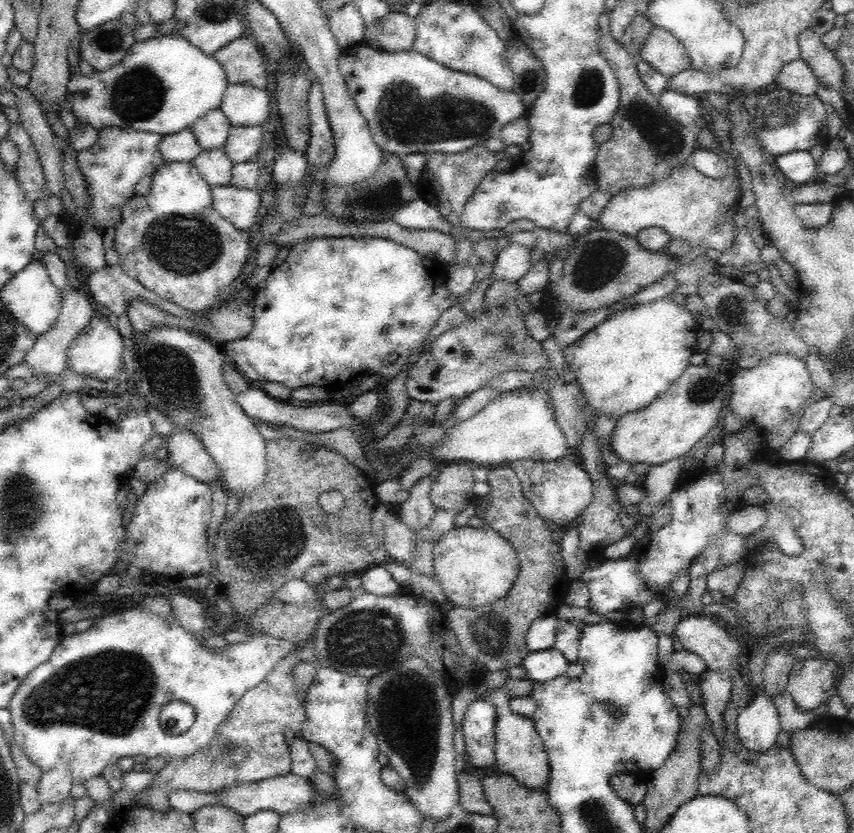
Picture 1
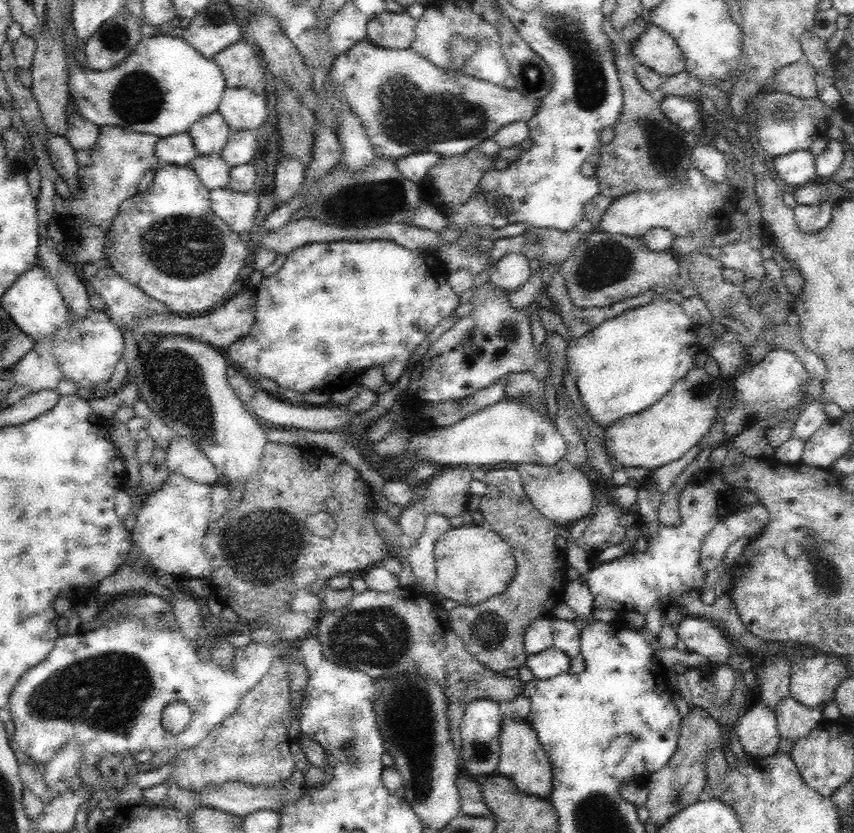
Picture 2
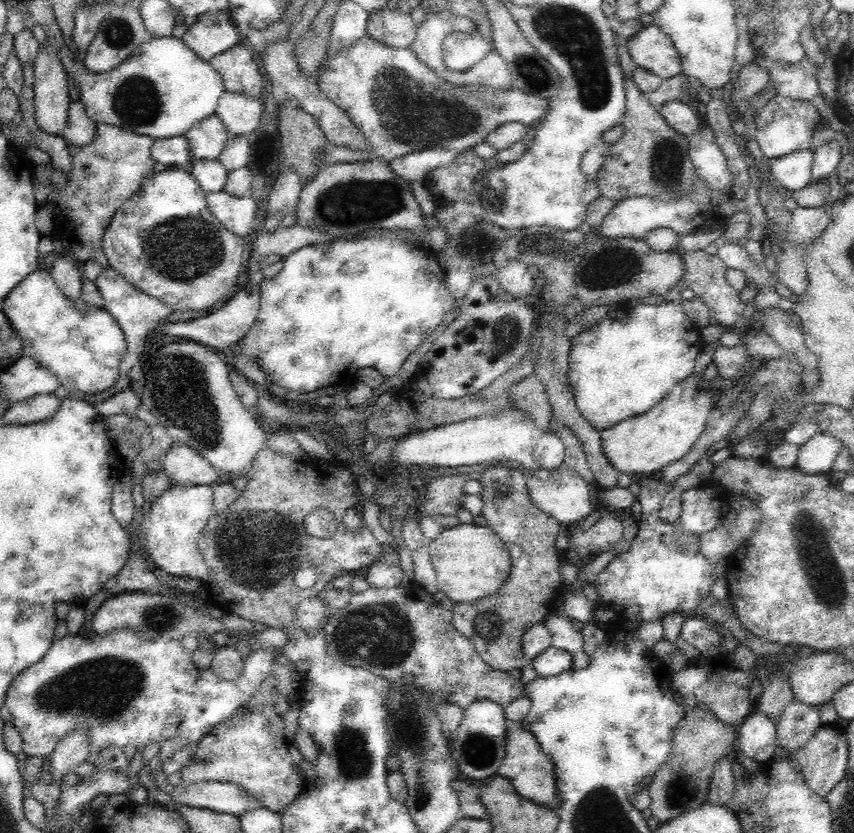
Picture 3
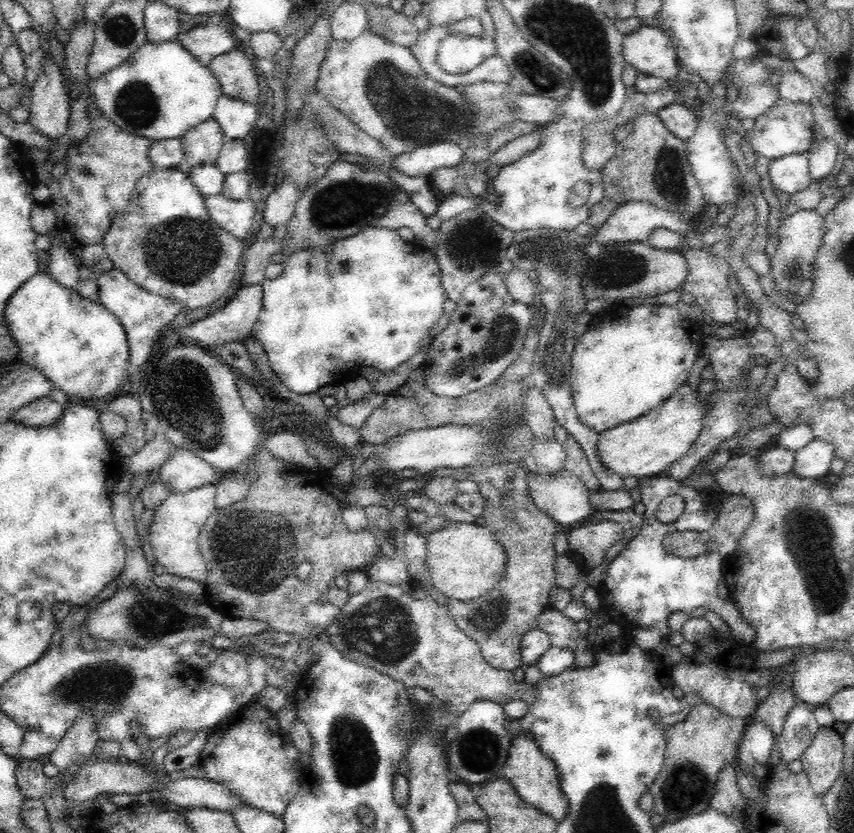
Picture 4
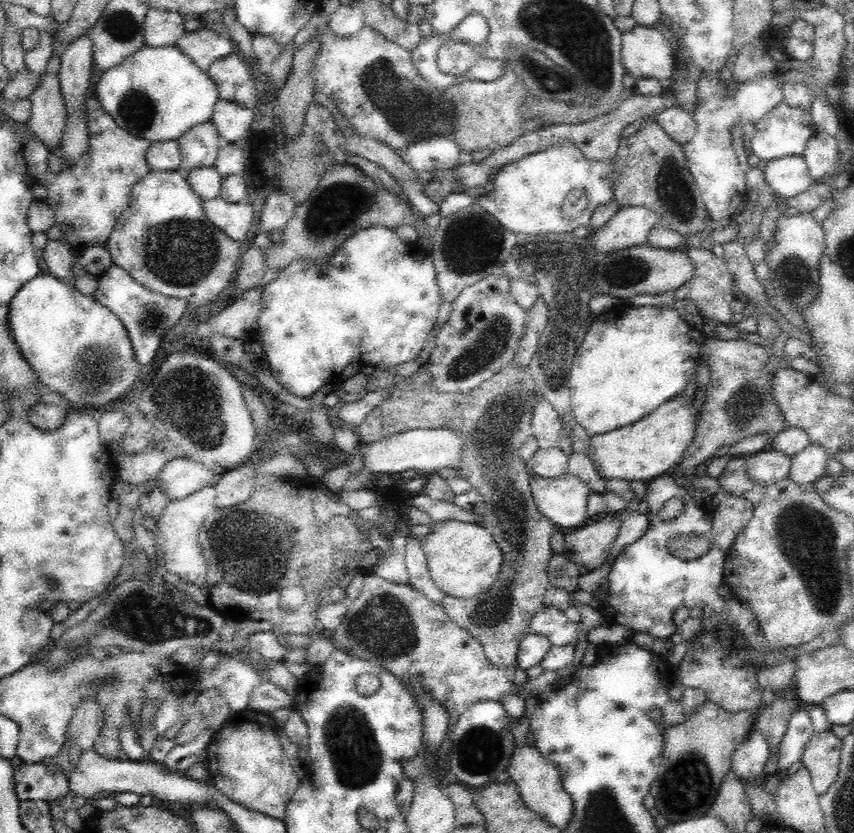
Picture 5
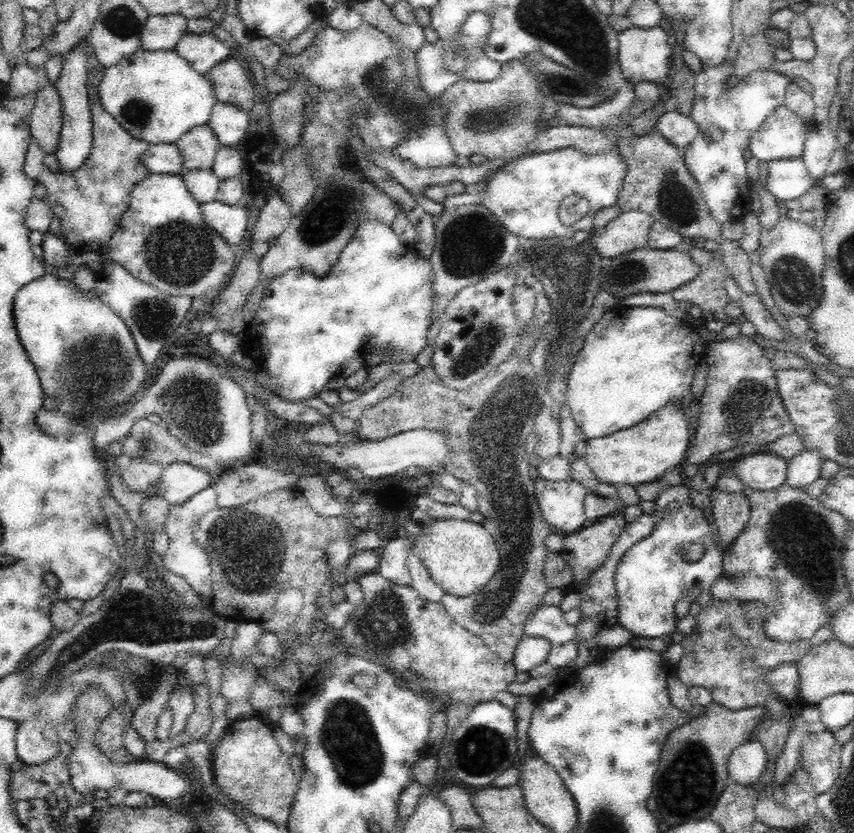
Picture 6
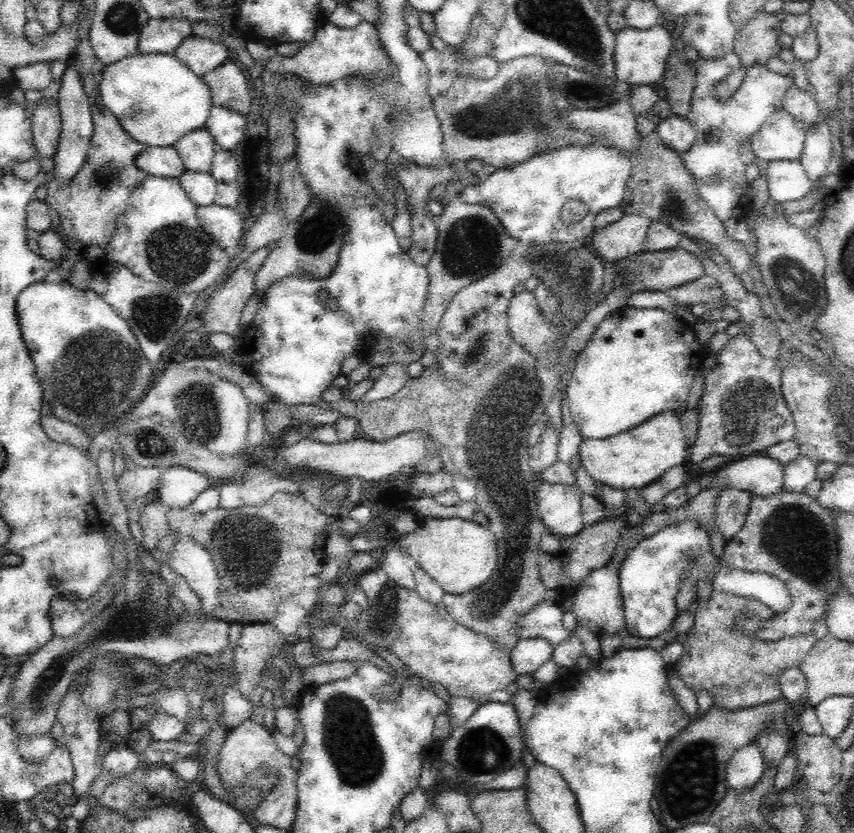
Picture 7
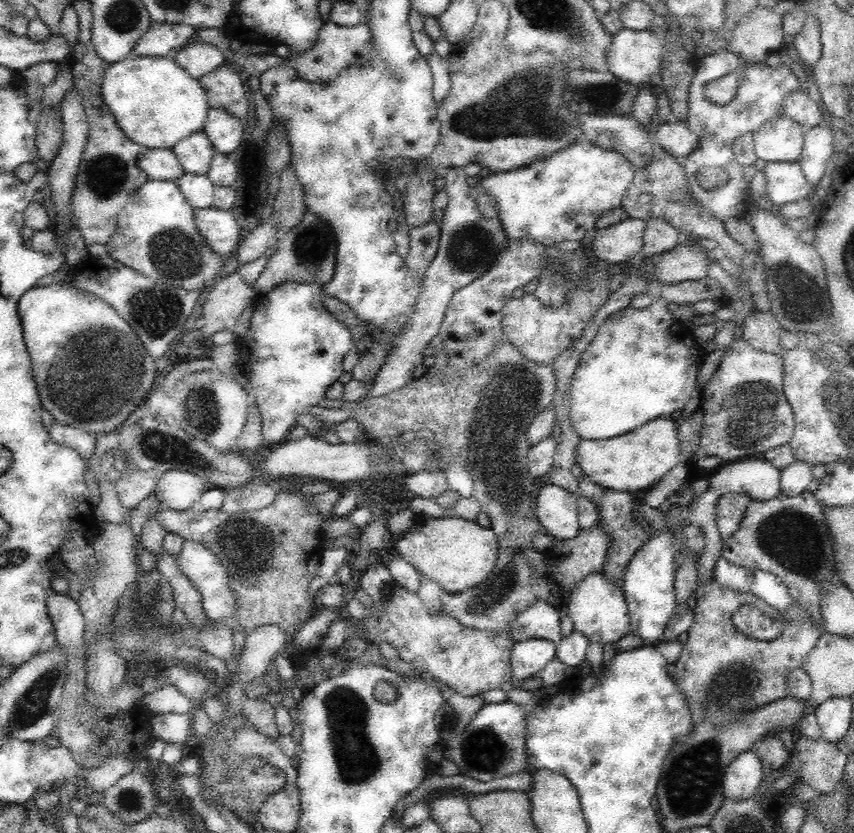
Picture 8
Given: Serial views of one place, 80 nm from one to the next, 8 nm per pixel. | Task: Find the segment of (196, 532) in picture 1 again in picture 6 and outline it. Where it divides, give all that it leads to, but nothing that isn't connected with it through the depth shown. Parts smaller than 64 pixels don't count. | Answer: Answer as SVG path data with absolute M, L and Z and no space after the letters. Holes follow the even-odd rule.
M208 487L190 498L186 504L172 507L164 525L164 531L168 535L169 547L158 560L163 570L168 570L186 579L186 582L200 595L206 607L210 604L212 598L212 569L208 553L198 544L192 534L192 522L216 506L217 493L214 488Z

